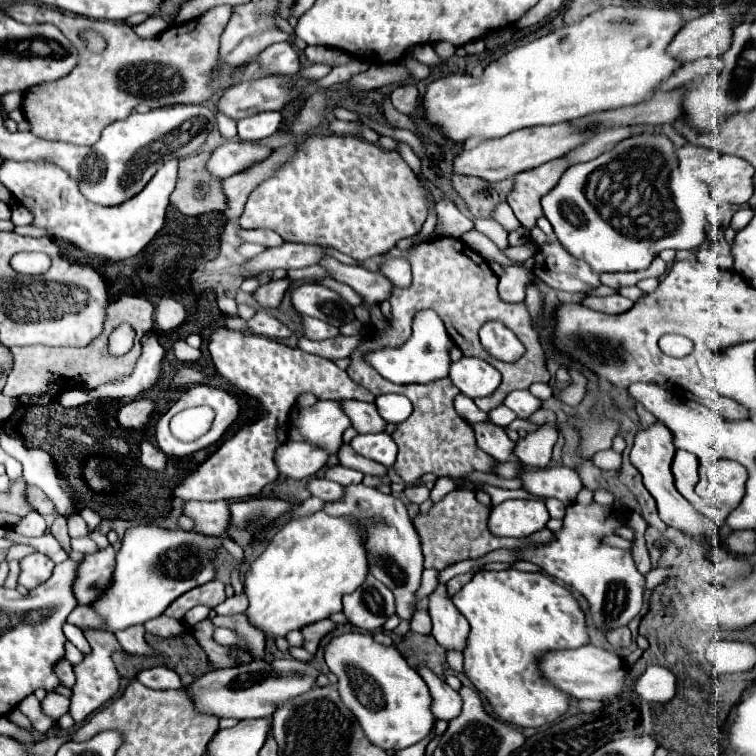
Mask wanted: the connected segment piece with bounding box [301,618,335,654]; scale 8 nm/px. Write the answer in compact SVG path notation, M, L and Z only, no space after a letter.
M329 618L325 620L317 620L315 624L307 624L301 634L303 634L303 648L309 652L309 654L315 654L317 646L319 646L319 640L331 632L335 628L335 622L331 622Z

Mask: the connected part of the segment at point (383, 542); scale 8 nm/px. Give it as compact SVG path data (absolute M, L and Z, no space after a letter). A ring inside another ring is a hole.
M353 484L345 488L345 496L339 502L329 502L323 508L331 516L355 516L355 518L371 518L381 516L385 520L385 526L375 526L369 530L367 536L367 552L369 552L369 566L371 574L385 582L385 586L395 594L397 600L397 616L403 620L411 620L417 598L415 592L421 586L421 572L423 572L423 554L421 554L421 540L417 530L413 528L413 522L407 514L405 504L395 498L393 494L381 494L377 488L367 488L363 484Z

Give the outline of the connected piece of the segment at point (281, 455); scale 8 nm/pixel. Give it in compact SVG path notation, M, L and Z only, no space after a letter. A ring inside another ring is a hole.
M287 440L277 450L275 462L283 476L301 480L301 478L311 478L317 470L321 470L327 464L327 458L329 454L323 452L321 448Z

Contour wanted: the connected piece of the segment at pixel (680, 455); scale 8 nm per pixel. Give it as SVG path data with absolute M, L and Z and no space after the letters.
M678 449L673 458L673 474L677 490L699 510L707 516L707 504L695 494L695 484L699 482L699 462L693 454Z

